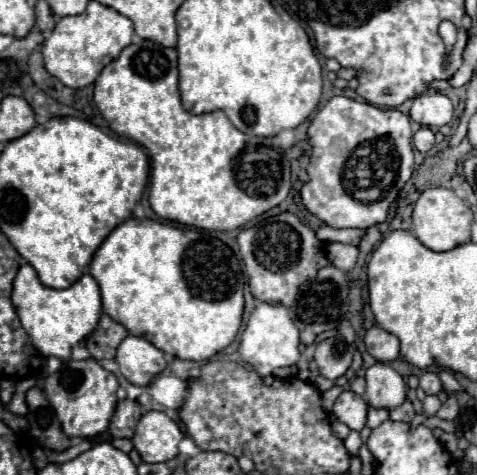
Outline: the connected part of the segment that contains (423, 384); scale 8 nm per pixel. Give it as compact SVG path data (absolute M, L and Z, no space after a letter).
M424 372L420 376L420 388L426 392L426 394L440 394L442 390L442 382L438 378L436 372Z

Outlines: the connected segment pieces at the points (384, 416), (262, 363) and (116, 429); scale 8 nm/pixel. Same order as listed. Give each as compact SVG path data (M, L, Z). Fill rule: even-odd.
M370 408L368 410L368 422L366 426L368 428L378 428L382 422L388 420L388 410L376 410L376 408Z
M258 304L254 308L254 312L250 314L248 322L246 322L246 328L242 332L242 338L240 338L240 356L244 362L252 364L254 370L268 378L272 376L272 372L280 366L292 366L298 362L300 358L300 338L298 338L298 328L292 324L290 320L290 314L288 310L282 306L282 304Z
M120 400L118 406L116 406L116 412L110 420L110 434L114 438L130 438L134 434L134 428L138 424L142 416L142 410L140 410L140 404L134 402L134 400Z

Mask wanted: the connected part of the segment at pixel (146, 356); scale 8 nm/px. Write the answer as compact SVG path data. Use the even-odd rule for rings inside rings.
M126 336L116 352L120 372L136 386L146 386L156 374L166 368L164 352L142 336Z

